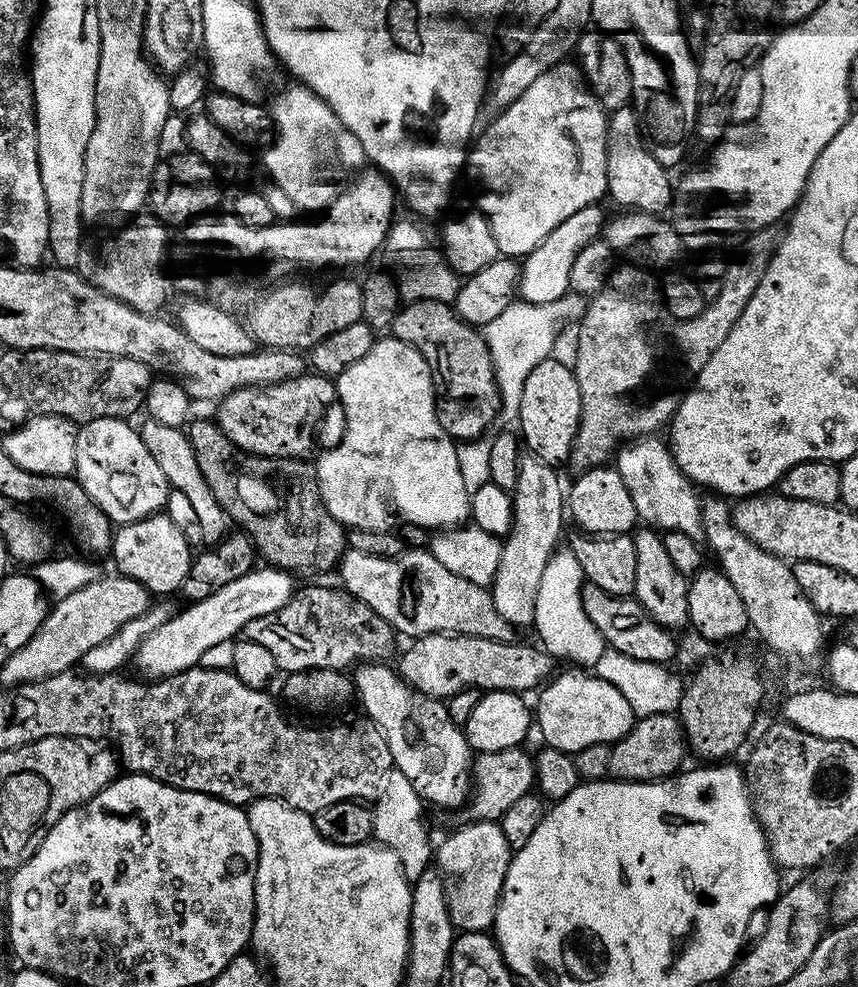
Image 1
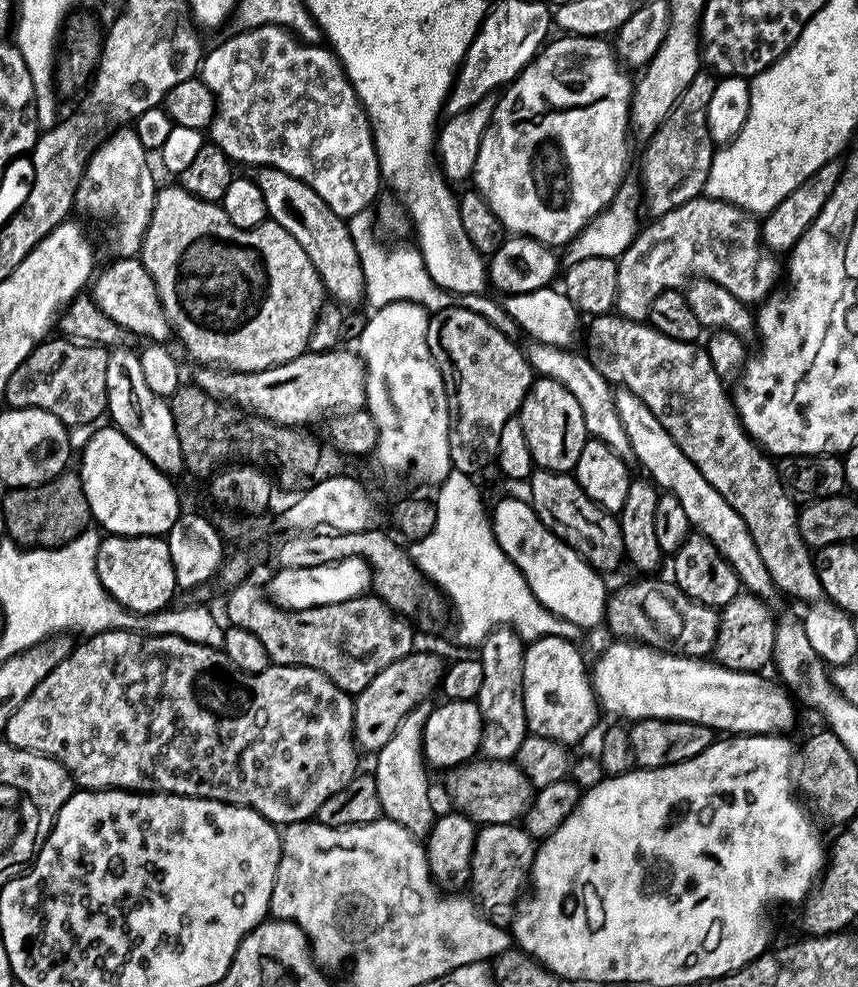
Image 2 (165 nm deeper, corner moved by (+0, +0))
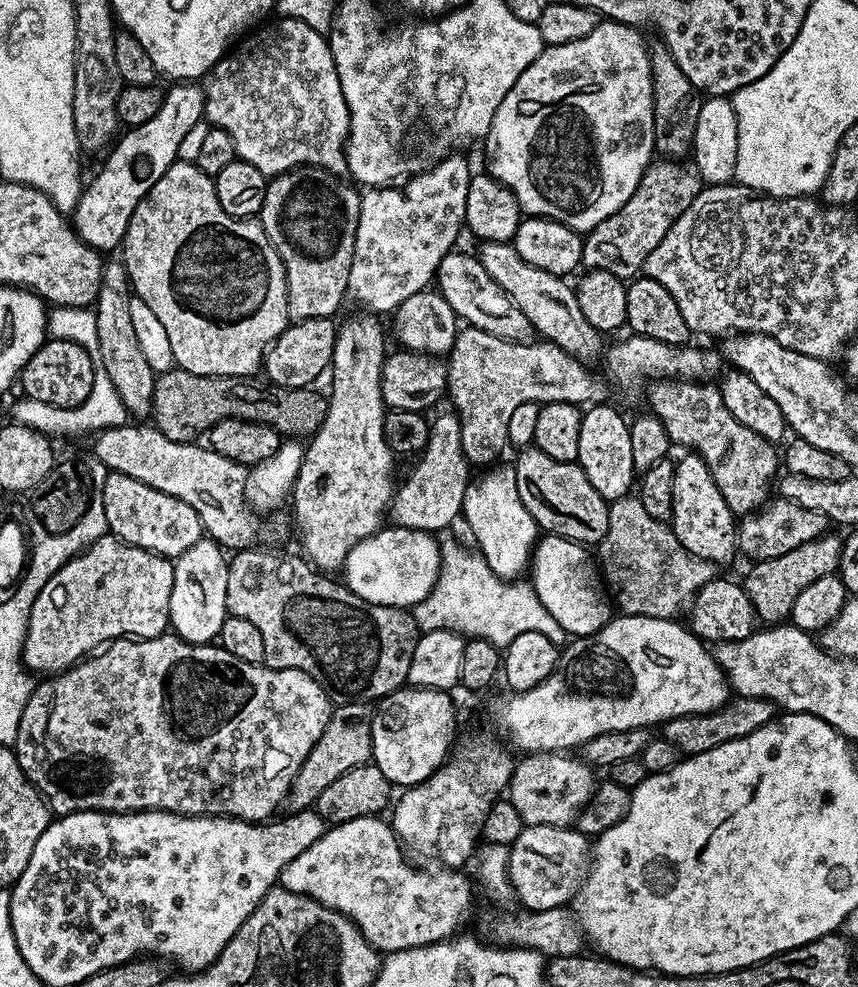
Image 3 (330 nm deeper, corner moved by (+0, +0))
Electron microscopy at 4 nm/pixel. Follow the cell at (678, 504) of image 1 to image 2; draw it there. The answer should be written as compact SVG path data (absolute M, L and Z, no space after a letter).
M529 343L526 348L528 363L540 376L548 376L557 380L574 398L578 398L578 406L582 406L582 418L586 421L589 437L598 439L611 447L612 450L625 460L631 459L632 447L626 432L622 429L621 419L618 418L617 407L614 406L615 391L602 374L588 361L588 357L572 348L559 348L549 344Z

